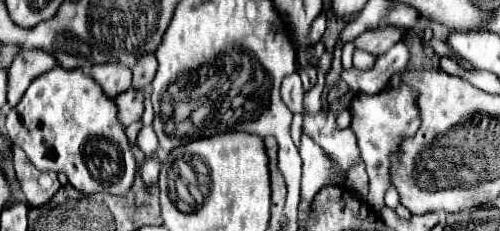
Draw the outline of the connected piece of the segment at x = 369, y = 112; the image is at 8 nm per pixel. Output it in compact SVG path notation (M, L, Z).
M402 83L398 89L386 87L384 91L376 95L358 93L354 95L350 103L352 113L352 131L358 137L358 145L362 151L362 161L366 165L368 177L370 177L370 195L366 203L372 207L372 211L380 211L384 207L384 195L392 187L392 175L390 175L390 163L392 153L400 151L400 143L420 129L420 107L418 107L418 93L414 87Z

